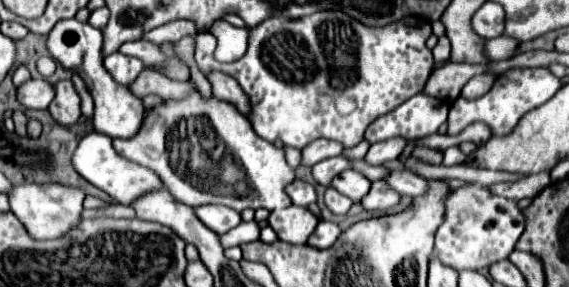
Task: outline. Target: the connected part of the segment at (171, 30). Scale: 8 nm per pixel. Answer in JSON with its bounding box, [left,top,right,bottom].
[144,21,196,45]

